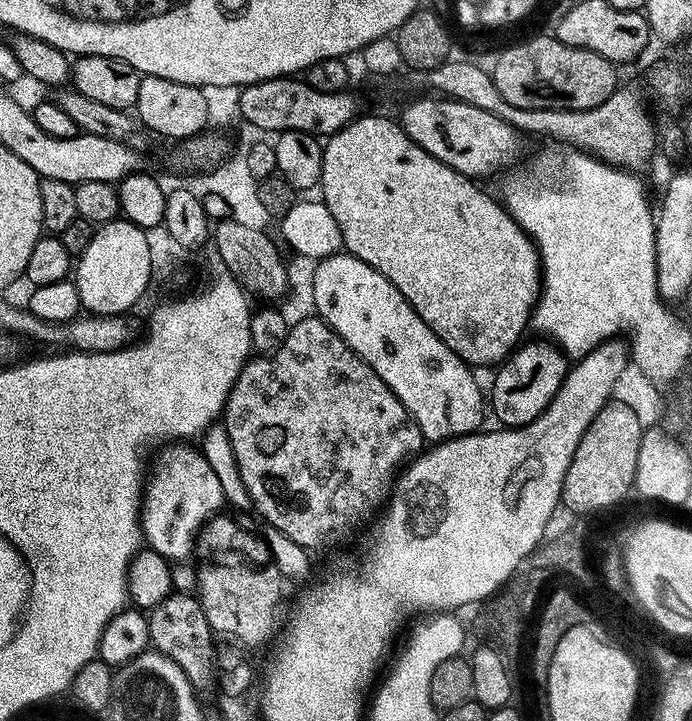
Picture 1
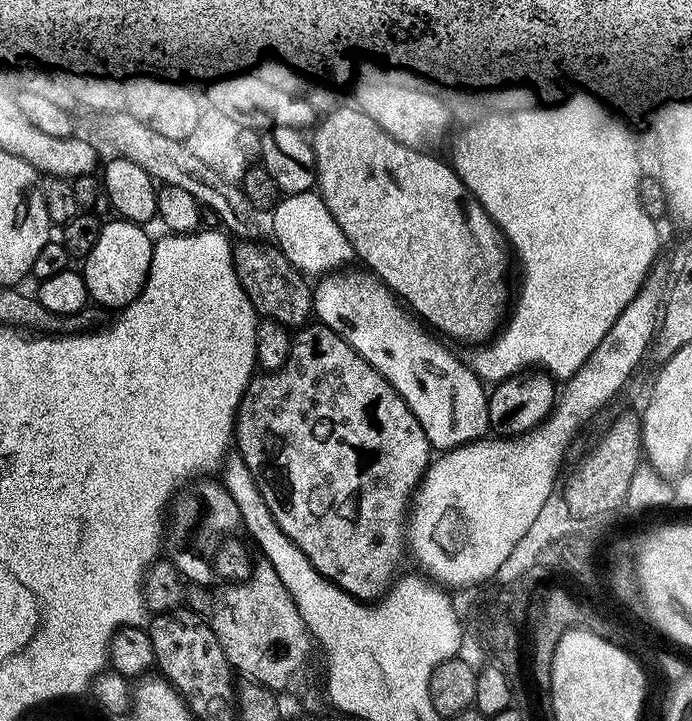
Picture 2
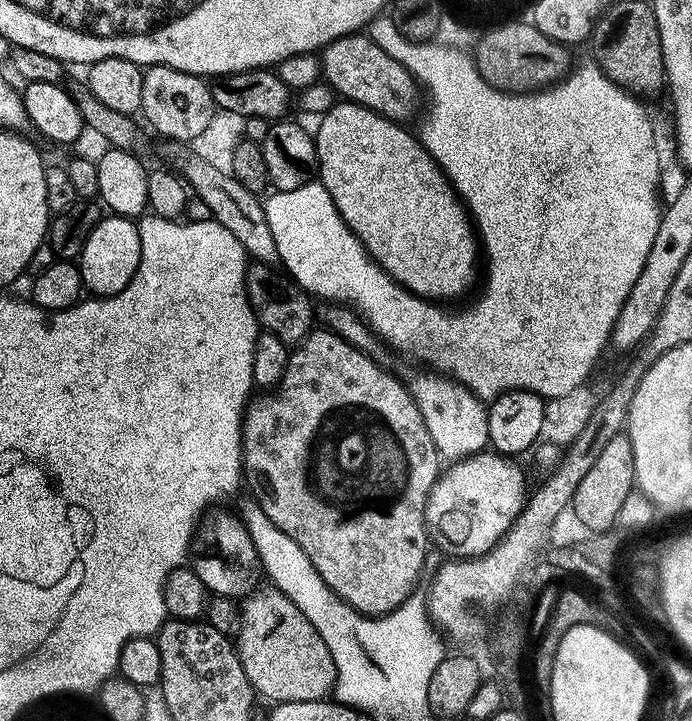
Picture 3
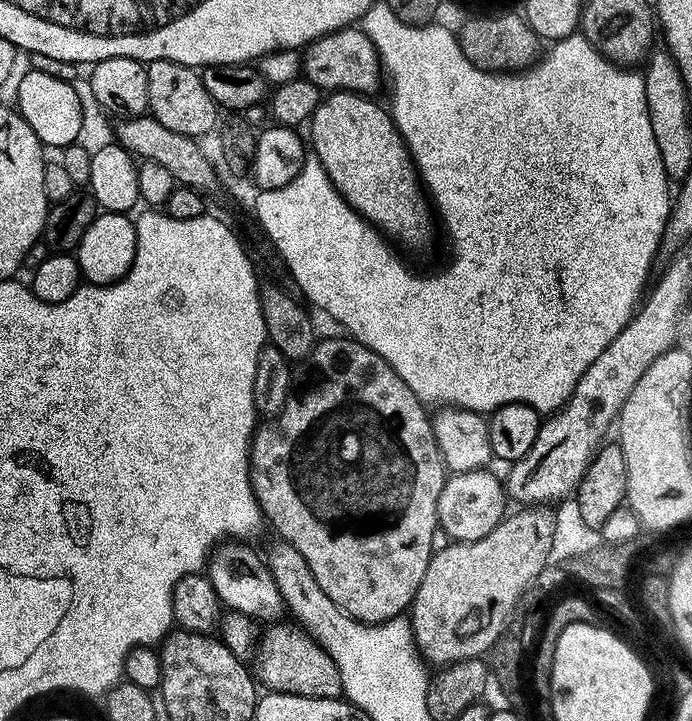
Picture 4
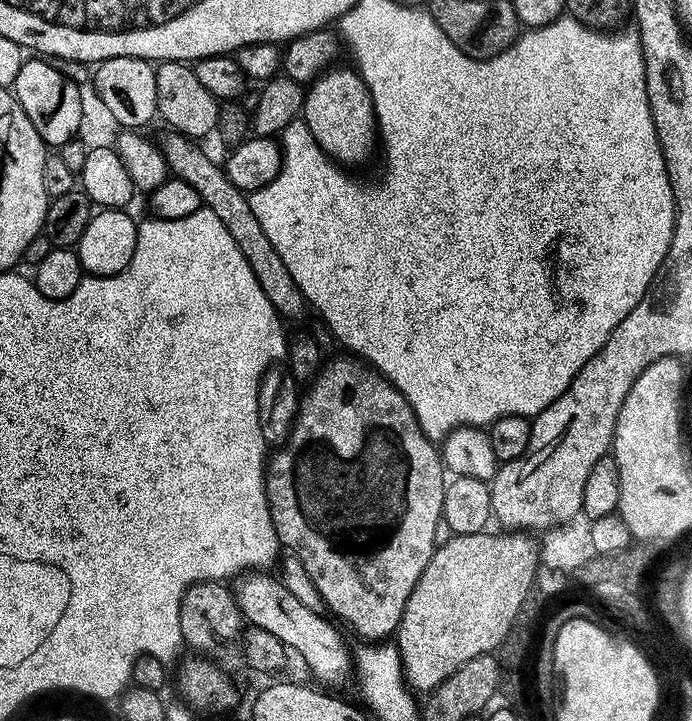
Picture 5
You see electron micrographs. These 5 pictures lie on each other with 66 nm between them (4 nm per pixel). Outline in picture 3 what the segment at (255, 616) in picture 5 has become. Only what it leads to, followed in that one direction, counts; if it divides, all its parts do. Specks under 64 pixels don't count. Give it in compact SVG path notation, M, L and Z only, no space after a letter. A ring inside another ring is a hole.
M220 510L209 511L201 519L193 535L190 567L194 574L198 574L198 578L202 578L211 595L243 598L249 592L255 592L262 580L258 550L254 550L254 542L235 511L216 511Z

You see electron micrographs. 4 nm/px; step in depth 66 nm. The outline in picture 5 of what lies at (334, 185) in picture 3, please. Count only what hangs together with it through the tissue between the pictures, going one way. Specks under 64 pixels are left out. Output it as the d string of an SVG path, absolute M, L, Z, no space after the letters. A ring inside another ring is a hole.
M329 67L327 72L307 85L302 119L321 150L341 165L349 166L367 158L368 151L377 143L378 133L372 95L368 93L364 79L353 67L340 67Z

